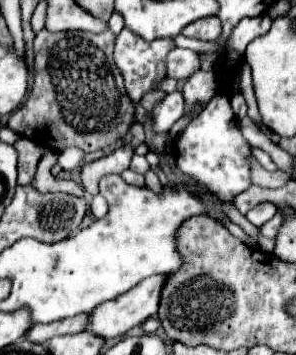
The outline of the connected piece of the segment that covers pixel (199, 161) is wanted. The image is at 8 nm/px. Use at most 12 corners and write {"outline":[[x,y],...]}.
{"outline":[[219,91],[175,139],[177,167],[229,201],[249,143]]}

